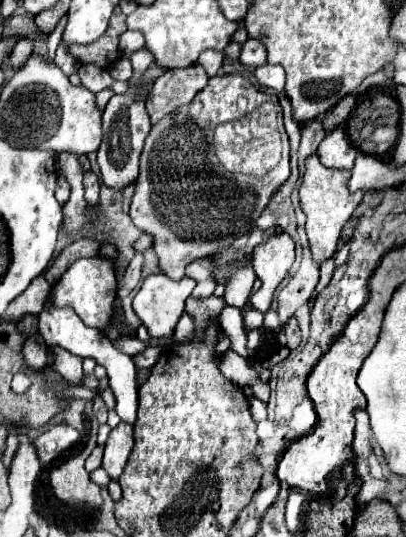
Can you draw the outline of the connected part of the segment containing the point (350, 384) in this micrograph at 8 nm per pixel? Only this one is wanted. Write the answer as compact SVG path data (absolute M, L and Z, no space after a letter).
M349 327L343 329L343 333L335 339L335 343L329 347L329 351L319 359L311 375L307 377L307 391L317 411L317 423L313 427L313 433L307 433L293 441L285 455L281 457L277 465L277 477L279 481L287 483L293 491L301 493L319 493L321 497L327 497L329 475L341 467L345 467L345 447L349 441L353 441L353 429L355 429L355 417L353 411L367 405L367 399L363 397L363 391L357 387L355 379L361 369L361 359L353 355L353 351L345 351L345 347L353 347L357 343L357 335L349 331Z

